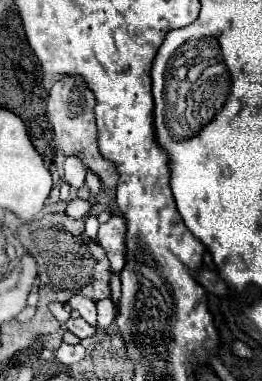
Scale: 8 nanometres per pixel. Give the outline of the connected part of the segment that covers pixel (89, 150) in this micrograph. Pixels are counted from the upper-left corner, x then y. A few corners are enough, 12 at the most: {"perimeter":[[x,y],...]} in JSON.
{"perimeter":[[60,78],[46,112],[54,144],[82,158],[106,188],[116,170],[96,146],[94,94]]}

